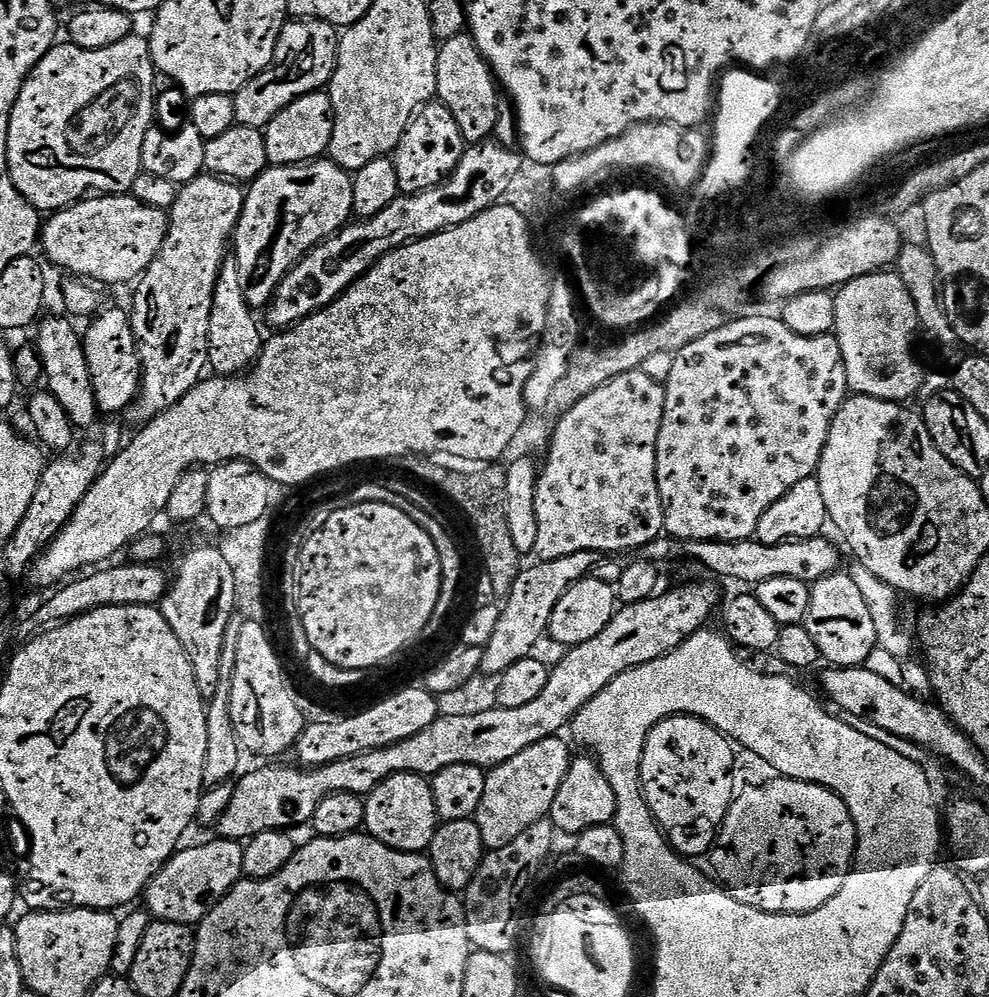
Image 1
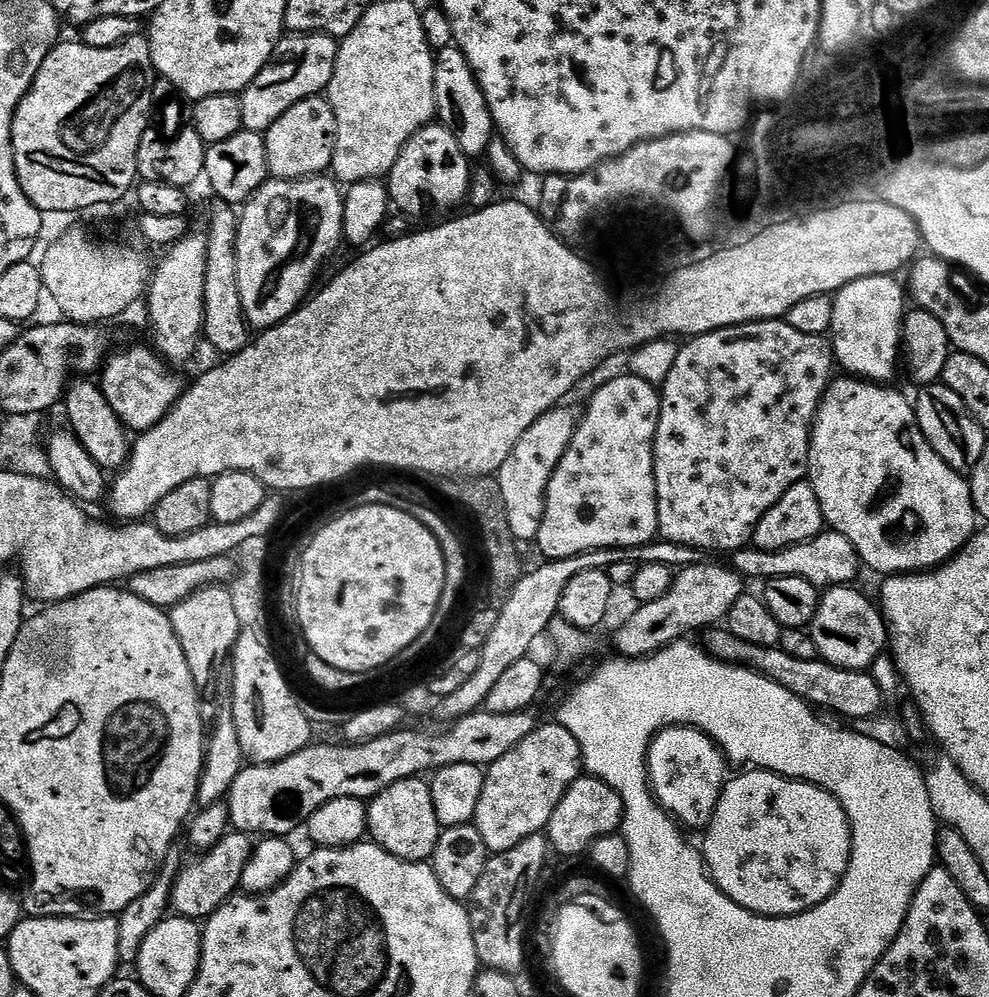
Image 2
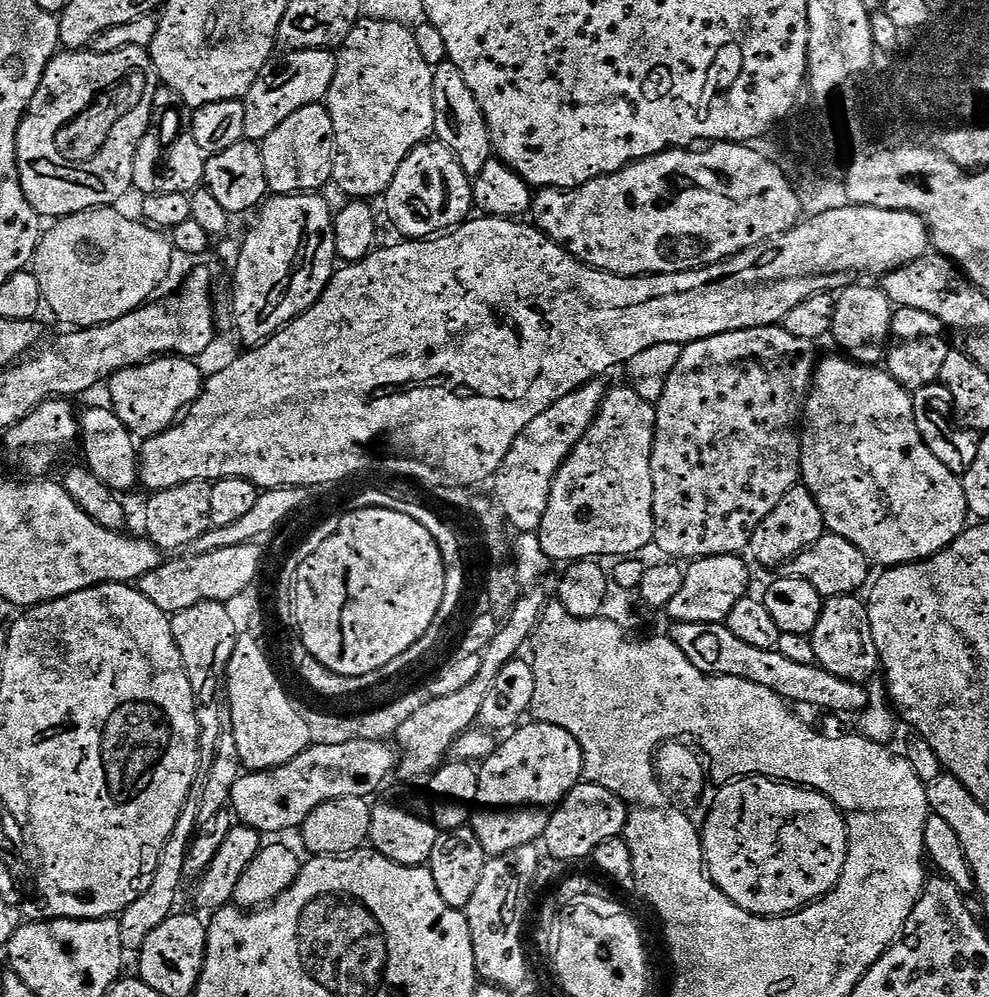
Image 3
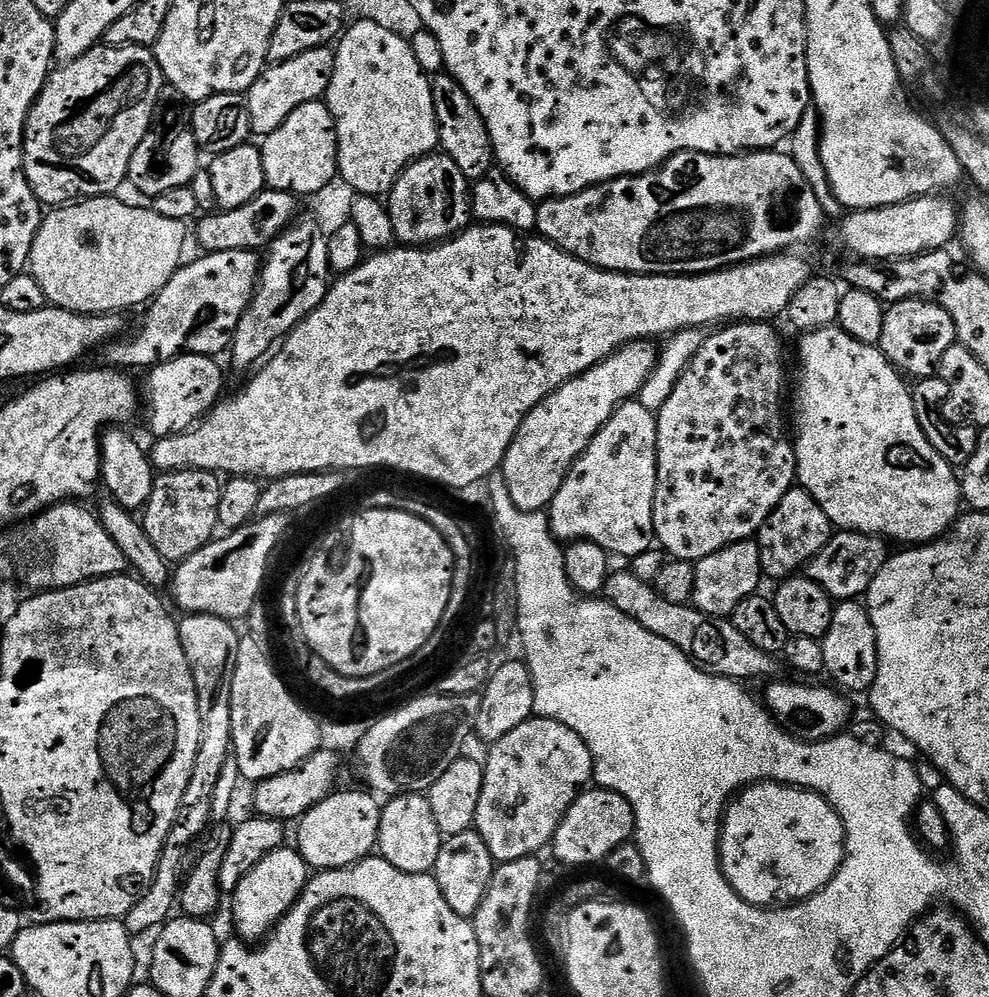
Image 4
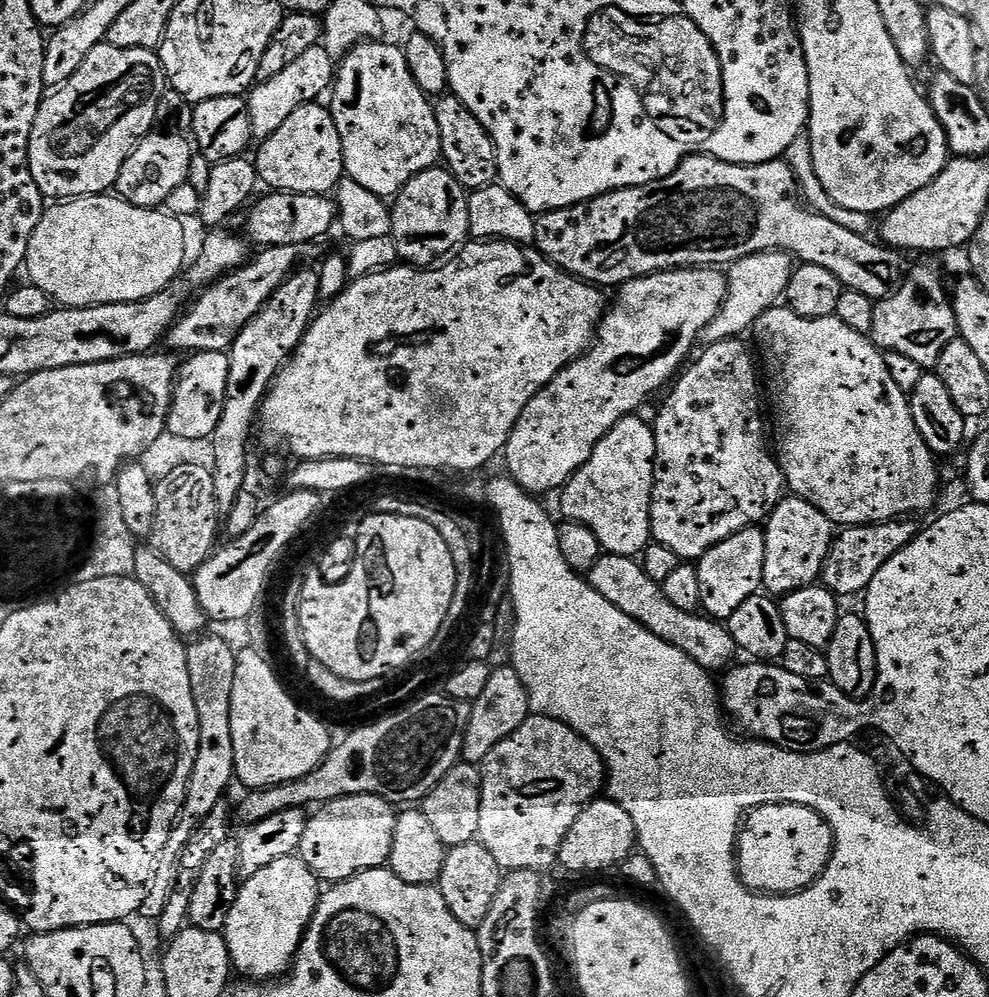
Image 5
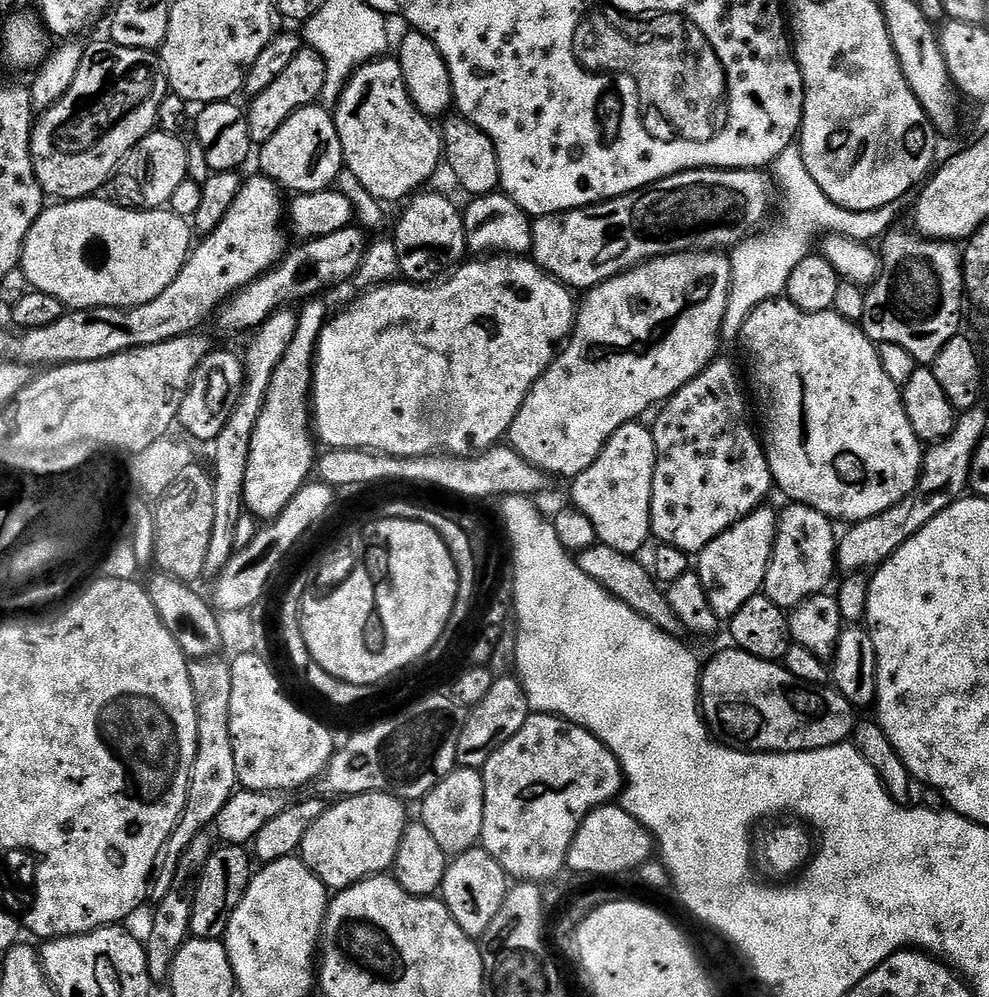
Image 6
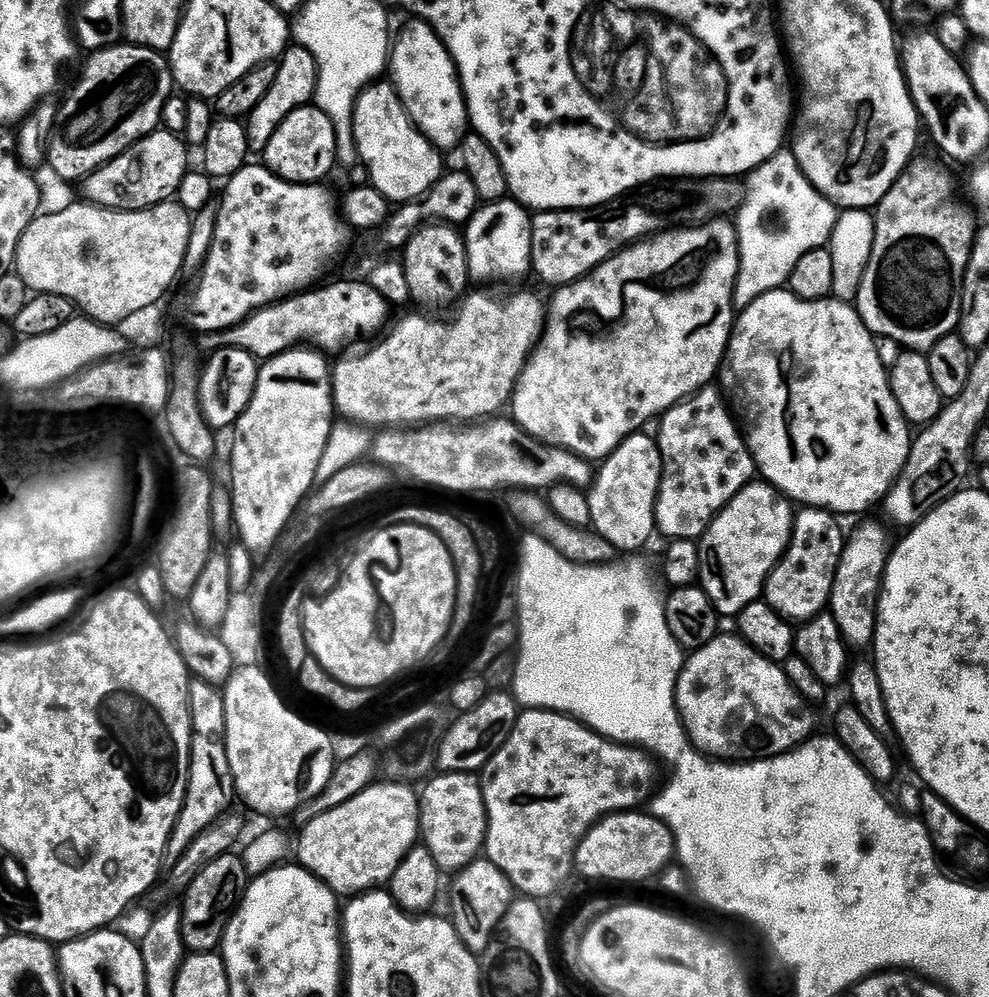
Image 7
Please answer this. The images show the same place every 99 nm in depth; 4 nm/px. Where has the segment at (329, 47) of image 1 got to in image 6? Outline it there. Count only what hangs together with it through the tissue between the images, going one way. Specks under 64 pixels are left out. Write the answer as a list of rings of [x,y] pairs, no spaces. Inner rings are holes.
[[[301,47],[298,54],[286,65],[286,70],[278,74],[271,86],[262,90],[262,94],[251,97],[247,105],[246,115],[250,126],[250,138],[253,145],[263,146],[275,132],[298,110],[311,108],[320,100],[322,86],[326,86],[326,62],[318,55],[313,48]]]

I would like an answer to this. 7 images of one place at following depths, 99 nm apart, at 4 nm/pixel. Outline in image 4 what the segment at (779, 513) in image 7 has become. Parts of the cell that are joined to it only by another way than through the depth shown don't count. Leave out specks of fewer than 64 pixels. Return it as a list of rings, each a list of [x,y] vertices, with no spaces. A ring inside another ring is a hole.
[[[755,539],[743,540],[740,544],[731,544],[706,558],[695,561],[696,577],[691,603],[699,612],[713,618],[731,617],[732,611],[743,600],[757,595],[756,588],[762,581],[760,570],[760,546]]]

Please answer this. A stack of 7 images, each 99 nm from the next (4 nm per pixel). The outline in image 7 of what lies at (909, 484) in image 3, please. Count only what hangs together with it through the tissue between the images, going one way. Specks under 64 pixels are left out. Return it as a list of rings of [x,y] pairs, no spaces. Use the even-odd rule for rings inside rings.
[[[777,290],[762,294],[750,306],[739,309],[732,326],[732,336],[728,339],[727,363],[732,363],[732,372],[740,381],[736,388],[746,403],[752,404],[752,413],[748,421],[742,424],[746,433],[748,449],[756,463],[756,471],[767,483],[773,484],[782,495],[800,506],[822,508],[841,517],[852,516],[855,512],[864,512],[881,503],[893,484],[899,480],[902,470],[908,461],[914,439],[913,429],[910,427],[898,402],[892,393],[892,381],[886,360],[880,357],[877,337],[862,322],[859,312],[852,304],[843,304],[835,298],[826,300],[803,300],[787,290]]]

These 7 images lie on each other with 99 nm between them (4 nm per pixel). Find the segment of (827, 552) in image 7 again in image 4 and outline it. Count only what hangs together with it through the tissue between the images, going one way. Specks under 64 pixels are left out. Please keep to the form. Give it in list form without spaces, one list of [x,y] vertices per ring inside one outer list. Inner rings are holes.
[[[794,486],[784,495],[782,502],[766,518],[766,522],[760,527],[758,543],[760,546],[760,570],[765,577],[768,576],[775,582],[783,582],[795,577],[799,570],[807,569],[809,562],[820,553],[822,546],[834,534],[834,526],[830,518],[814,502],[814,498],[805,492],[803,488]]]

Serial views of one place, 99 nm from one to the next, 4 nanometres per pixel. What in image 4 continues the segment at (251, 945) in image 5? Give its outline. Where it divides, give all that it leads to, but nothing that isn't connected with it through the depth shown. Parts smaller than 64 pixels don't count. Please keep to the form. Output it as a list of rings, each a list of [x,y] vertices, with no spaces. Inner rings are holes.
[[[295,847],[275,848],[271,854],[258,861],[230,896],[230,900],[233,900],[232,916],[236,919],[237,930],[240,931],[239,939],[244,942],[263,941],[295,906],[309,879],[308,864]]]

